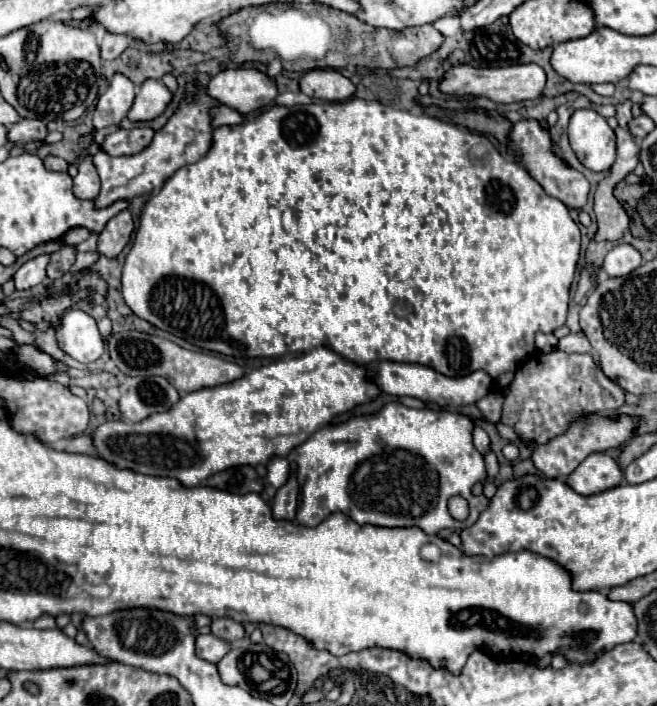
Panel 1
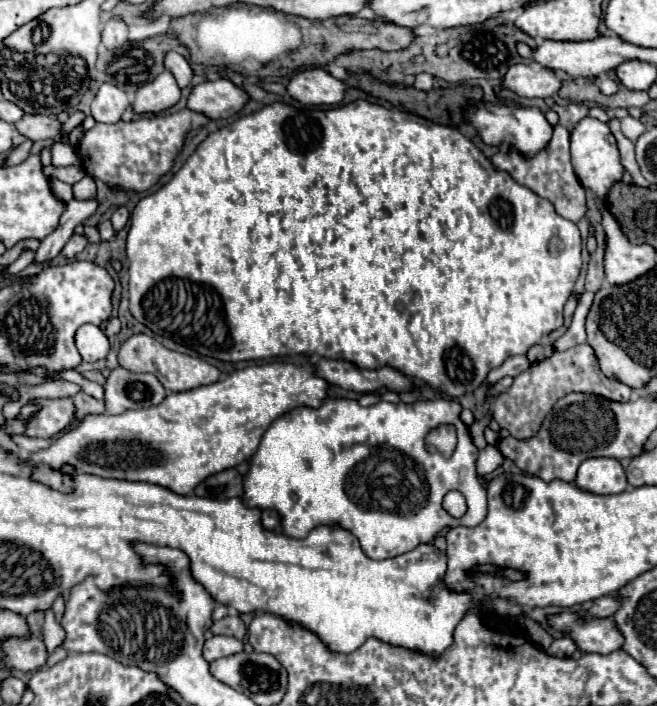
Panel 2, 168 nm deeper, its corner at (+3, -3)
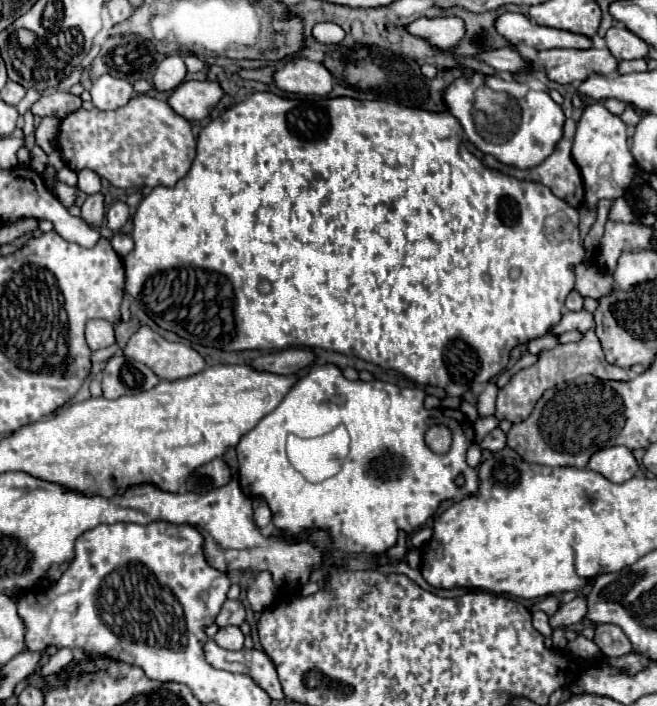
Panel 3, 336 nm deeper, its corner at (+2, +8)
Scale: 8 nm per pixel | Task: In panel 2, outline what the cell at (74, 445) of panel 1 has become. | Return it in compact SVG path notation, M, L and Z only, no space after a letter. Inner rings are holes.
M16 434L12 440L22 448L22 452L38 452L38 450L50 446L50 440L30 438L30 436L20 436L20 434Z

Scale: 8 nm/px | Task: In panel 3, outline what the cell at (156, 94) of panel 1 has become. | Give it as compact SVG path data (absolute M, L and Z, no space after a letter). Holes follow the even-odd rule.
M169 55L159 63L159 67L151 79L153 89L163 91L163 93L173 91L177 85L183 83L185 73L187 73L187 69L185 69L183 57L181 55Z

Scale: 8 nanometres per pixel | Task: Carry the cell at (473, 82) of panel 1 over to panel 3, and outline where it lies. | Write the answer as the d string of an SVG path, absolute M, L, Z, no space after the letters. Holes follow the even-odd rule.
M549 49L539 51L535 61L547 75L547 79L561 85L573 81L585 81L591 75L613 75L617 71L617 59L609 49Z

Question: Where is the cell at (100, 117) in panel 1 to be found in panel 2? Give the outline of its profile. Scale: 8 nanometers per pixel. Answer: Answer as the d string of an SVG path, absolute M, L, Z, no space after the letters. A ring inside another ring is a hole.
M102 84L96 98L92 100L92 116L96 122L118 122L124 114L124 110L130 106L128 96L122 88L114 84Z

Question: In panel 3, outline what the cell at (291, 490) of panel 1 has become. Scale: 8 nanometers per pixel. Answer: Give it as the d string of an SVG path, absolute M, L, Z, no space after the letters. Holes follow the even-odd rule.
M255 497L255 499L253 499L253 509L255 509L255 515L253 515L255 525L261 527L261 529L263 529L265 525L269 525L269 521L271 521L271 509L269 509L267 501L261 499L261 497Z

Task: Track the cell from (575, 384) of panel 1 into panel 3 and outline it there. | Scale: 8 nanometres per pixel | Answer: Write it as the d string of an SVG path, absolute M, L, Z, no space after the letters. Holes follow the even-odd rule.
M587 331L581 341L567 343L567 345L557 345L549 351L543 351L539 355L537 363L533 363L531 367L525 367L519 373L515 373L511 377L511 381L503 389L499 389L497 413L495 415L499 419L509 419L511 423L521 423L531 415L535 403L541 399L541 395L547 389L551 389L551 387L555 387L563 381L571 381L575 377L581 377L581 375L593 375L597 379L613 379L613 381L627 381L629 379L627 371L623 371L621 367L611 365L611 363L605 361L601 345L597 341L597 335L593 331Z

